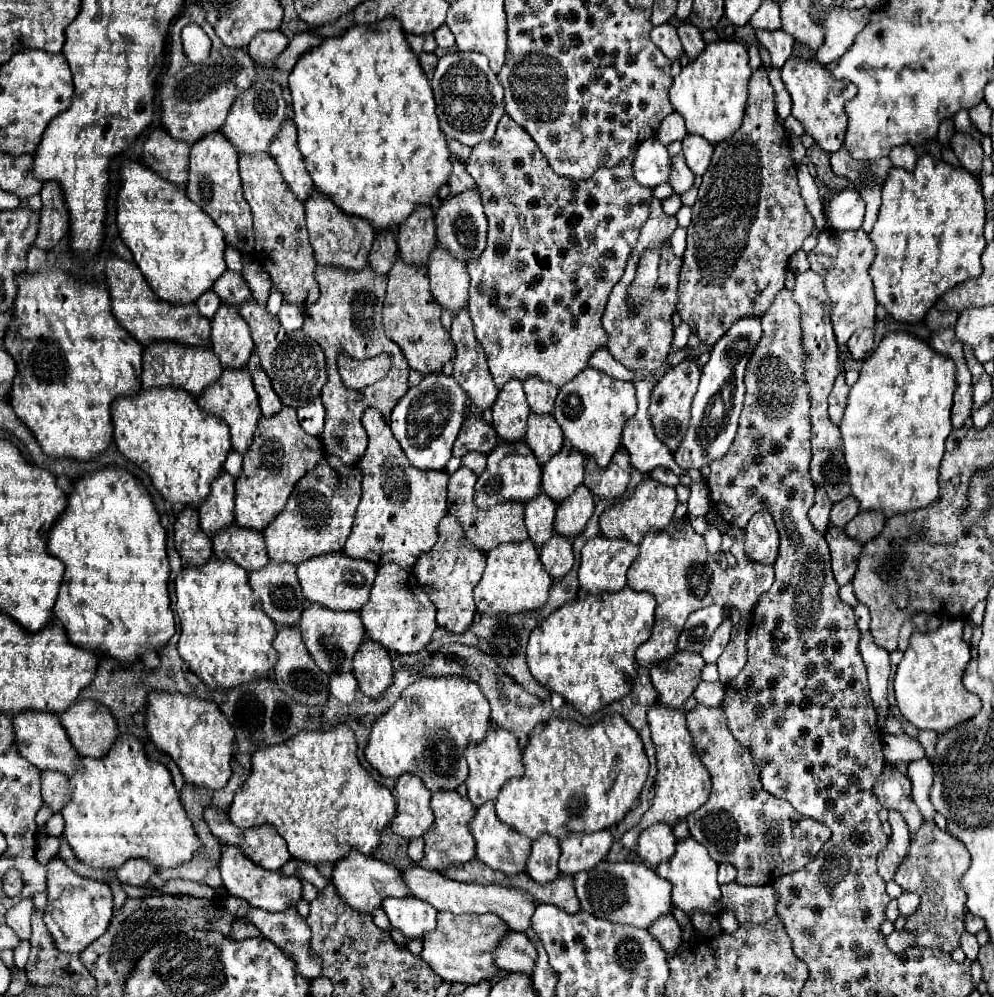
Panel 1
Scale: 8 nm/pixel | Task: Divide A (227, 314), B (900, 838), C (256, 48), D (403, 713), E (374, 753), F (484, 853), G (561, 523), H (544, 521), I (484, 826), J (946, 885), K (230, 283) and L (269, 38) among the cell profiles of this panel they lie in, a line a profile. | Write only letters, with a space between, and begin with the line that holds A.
A
B
C L
D E
F I
G
H
J
K

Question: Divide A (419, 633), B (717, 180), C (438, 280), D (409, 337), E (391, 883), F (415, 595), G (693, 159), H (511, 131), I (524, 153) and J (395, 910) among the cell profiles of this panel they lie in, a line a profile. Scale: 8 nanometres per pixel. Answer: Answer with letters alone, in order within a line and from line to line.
A F
B
C
D
E
G
H I
J

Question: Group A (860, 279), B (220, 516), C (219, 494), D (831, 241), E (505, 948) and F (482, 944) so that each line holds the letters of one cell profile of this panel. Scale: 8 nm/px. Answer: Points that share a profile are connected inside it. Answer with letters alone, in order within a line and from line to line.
A D
B C
E
F

